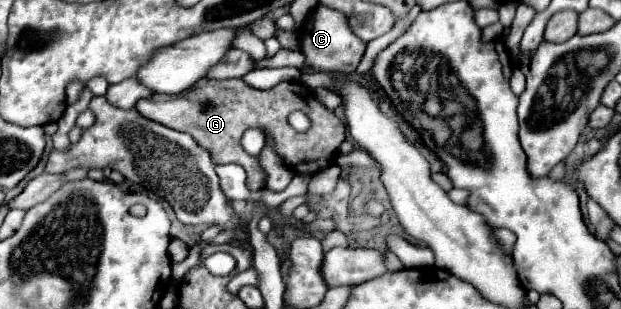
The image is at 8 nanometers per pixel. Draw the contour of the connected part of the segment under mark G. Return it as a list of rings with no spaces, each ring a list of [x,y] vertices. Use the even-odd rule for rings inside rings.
[[[202,79],[192,89],[180,93],[180,95],[152,95],[146,99],[140,99],[134,109],[148,117],[150,121],[156,121],[160,125],[172,127],[176,131],[188,133],[194,137],[194,141],[210,151],[210,157],[214,163],[236,163],[246,169],[248,175],[248,189],[264,189],[266,185],[266,171],[260,165],[260,159],[254,155],[248,155],[240,139],[246,129],[260,129],[266,137],[274,139],[274,151],[282,159],[286,167],[292,167],[294,173],[300,175],[314,175],[320,169],[328,167],[336,153],[340,143],[346,139],[346,127],[344,123],[310,93],[310,89],[300,81],[284,81],[268,91],[258,91],[242,81],[242,79],[224,79],[224,81],[210,81]],[[294,111],[302,111],[310,119],[310,129],[304,133],[298,133],[290,123],[288,115]]]

